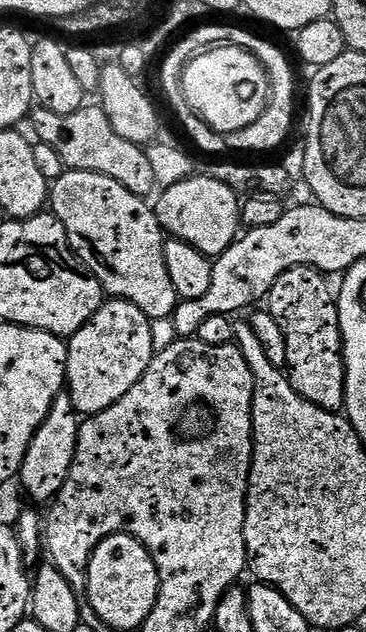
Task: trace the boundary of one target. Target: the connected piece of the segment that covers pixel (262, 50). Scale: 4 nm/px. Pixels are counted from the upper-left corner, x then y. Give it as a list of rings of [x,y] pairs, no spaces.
[[[247,34],[241,39],[243,49],[248,50],[258,60],[267,73],[267,83],[271,89],[271,97],[267,99],[267,107],[261,116],[249,128],[226,135],[225,146],[231,150],[244,150],[247,154],[267,154],[275,150],[291,134],[291,125],[295,122],[295,70],[287,59],[287,54],[279,46],[274,46],[267,38],[258,38],[255,34]]]

